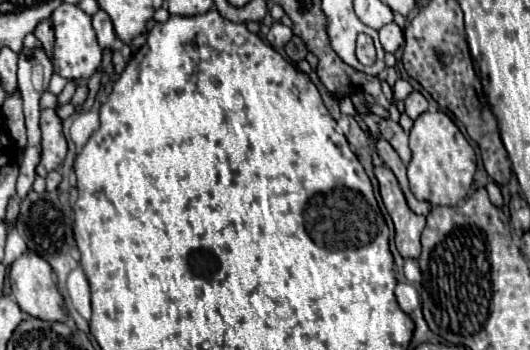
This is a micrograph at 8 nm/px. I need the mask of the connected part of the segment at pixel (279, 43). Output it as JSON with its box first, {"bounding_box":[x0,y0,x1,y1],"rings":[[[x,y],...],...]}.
{"bounding_box":[268,22,292,50],"rings":[[[274,22],[272,26],[270,26],[270,32],[268,32],[268,42],[276,48],[276,50],[282,50],[288,42],[290,42],[290,38],[292,38],[292,28],[288,28],[288,26],[284,26],[282,22]]]}

